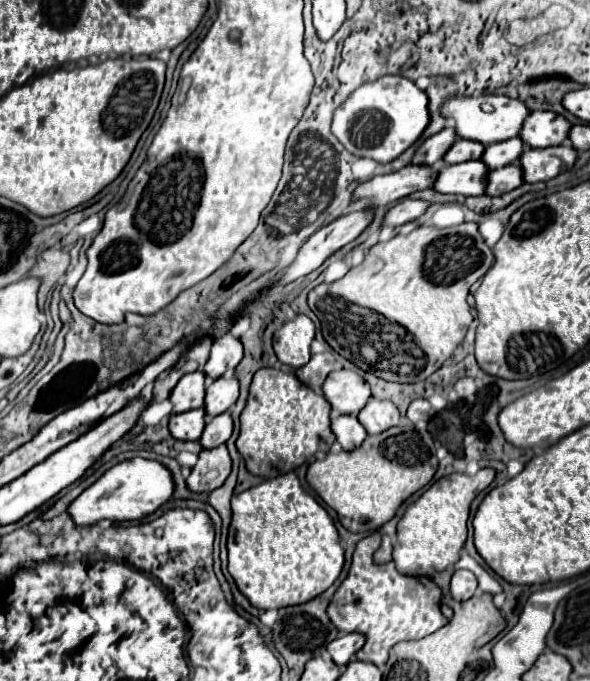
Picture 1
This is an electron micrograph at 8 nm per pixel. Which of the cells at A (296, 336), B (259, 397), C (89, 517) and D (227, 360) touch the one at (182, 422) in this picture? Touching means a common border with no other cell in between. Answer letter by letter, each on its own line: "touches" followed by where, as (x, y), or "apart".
A: apart
B: apart
C: apart
D: apart

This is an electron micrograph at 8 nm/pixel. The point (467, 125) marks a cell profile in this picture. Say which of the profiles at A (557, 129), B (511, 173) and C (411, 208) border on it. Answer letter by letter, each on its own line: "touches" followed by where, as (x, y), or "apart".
A: touches (524, 123)
B: apart
C: apart

